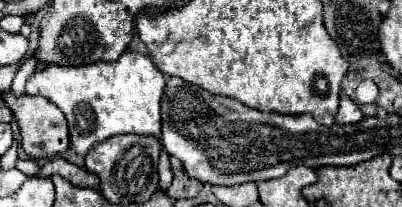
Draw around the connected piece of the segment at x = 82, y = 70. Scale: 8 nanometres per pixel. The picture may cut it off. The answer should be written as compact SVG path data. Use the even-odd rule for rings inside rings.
M127 50L115 62L89 66L43 66L27 82L27 94L43 96L57 104L69 124L71 148L85 156L91 146L117 134L161 136L161 96L165 76L153 66L149 56Z

